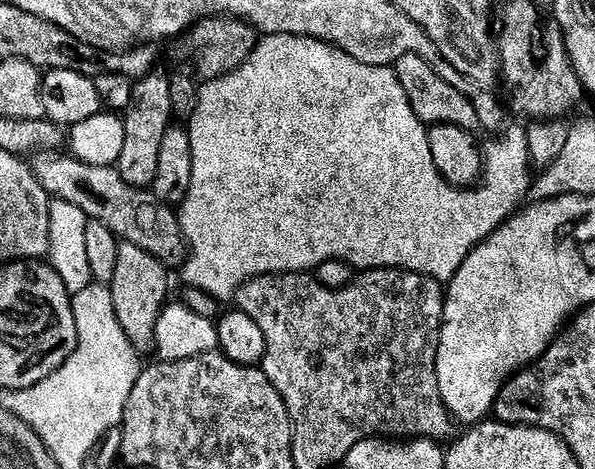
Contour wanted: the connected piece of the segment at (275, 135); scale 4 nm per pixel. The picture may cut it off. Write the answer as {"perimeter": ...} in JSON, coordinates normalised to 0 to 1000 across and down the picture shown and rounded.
{"perimeter":[[[497,72],[437,79],[429,92],[429,109],[418,128],[412,128],[412,136],[405,136],[405,145],[383,158],[368,158],[356,175],[341,175],[333,186],[329,235],[318,254],[324,307],[324,392],[318,392],[318,409],[299,450],[301,480],[308,484],[308,505],[314,510],[318,527],[314,557],[304,569],[309,603],[338,623],[351,623],[351,631],[363,635],[368,646],[382,648],[420,593],[437,593],[442,584],[528,580],[550,557],[580,559],[603,580],[692,576],[733,593],[741,606],[756,603],[790,542],[874,446],[872,429],[877,422],[887,420],[896,356],[886,281],[877,267],[857,269],[849,277],[852,294],[829,305],[825,328],[822,320],[825,390],[803,401],[756,397],[741,375],[734,350],[728,350],[728,324],[721,324],[719,271],[704,254],[701,239],[694,239],[694,222],[687,222],[687,205],[681,205],[681,188],[674,188],[659,143],[607,136],[576,107],[568,107],[553,90],[538,90],[533,81],[503,81]]]}

